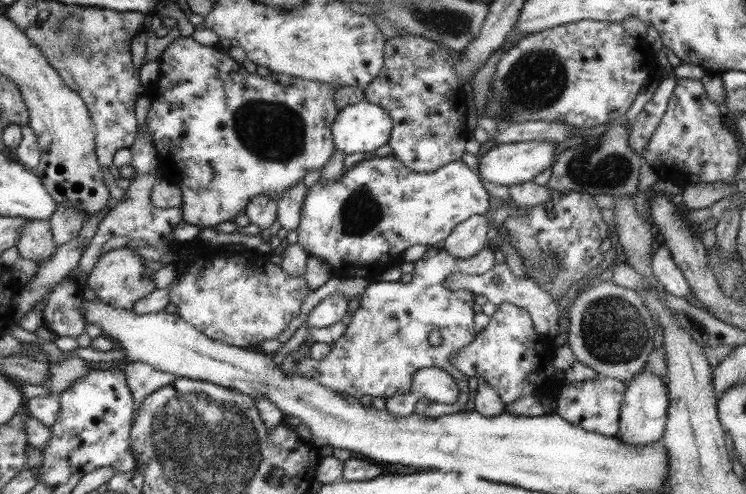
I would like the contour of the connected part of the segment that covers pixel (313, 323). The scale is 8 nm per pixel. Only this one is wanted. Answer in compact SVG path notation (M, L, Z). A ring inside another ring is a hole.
M329 294L323 300L319 300L319 304L311 310L311 314L307 316L307 330L309 328L327 328L335 322L341 322L347 316L347 296L343 294Z

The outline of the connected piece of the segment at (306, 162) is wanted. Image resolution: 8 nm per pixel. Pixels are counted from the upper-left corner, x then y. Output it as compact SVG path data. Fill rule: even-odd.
M179 36L157 62L159 78L145 92L151 102L145 126L149 126L153 136L163 180L181 190L185 224L215 228L221 222L235 222L237 216L245 214L251 198L263 194L273 200L281 198L307 172L321 170L333 156L333 122L339 114L333 100L333 86L273 72L263 78L247 74L229 54L223 56L219 46L201 46L191 36Z

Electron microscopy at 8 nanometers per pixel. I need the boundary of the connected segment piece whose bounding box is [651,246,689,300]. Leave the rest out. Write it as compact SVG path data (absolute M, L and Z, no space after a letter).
M663 246L657 248L657 252L651 260L651 272L653 272L653 278L665 288L667 294L673 294L677 298L687 300L689 286L687 286L687 282L681 274L681 270L671 260L671 254L669 254L667 248L663 248Z

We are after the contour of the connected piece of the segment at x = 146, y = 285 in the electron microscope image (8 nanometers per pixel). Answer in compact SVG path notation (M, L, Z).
M117 248L117 250L105 252L101 258L97 258L97 264L89 272L85 288L93 290L101 302L107 302L107 304L117 306L117 308L131 310L141 298L145 298L145 296L149 296L157 290L155 284L151 282L153 272L149 272L143 266L143 262L145 260L139 258L135 254L135 250L129 250L129 248Z

